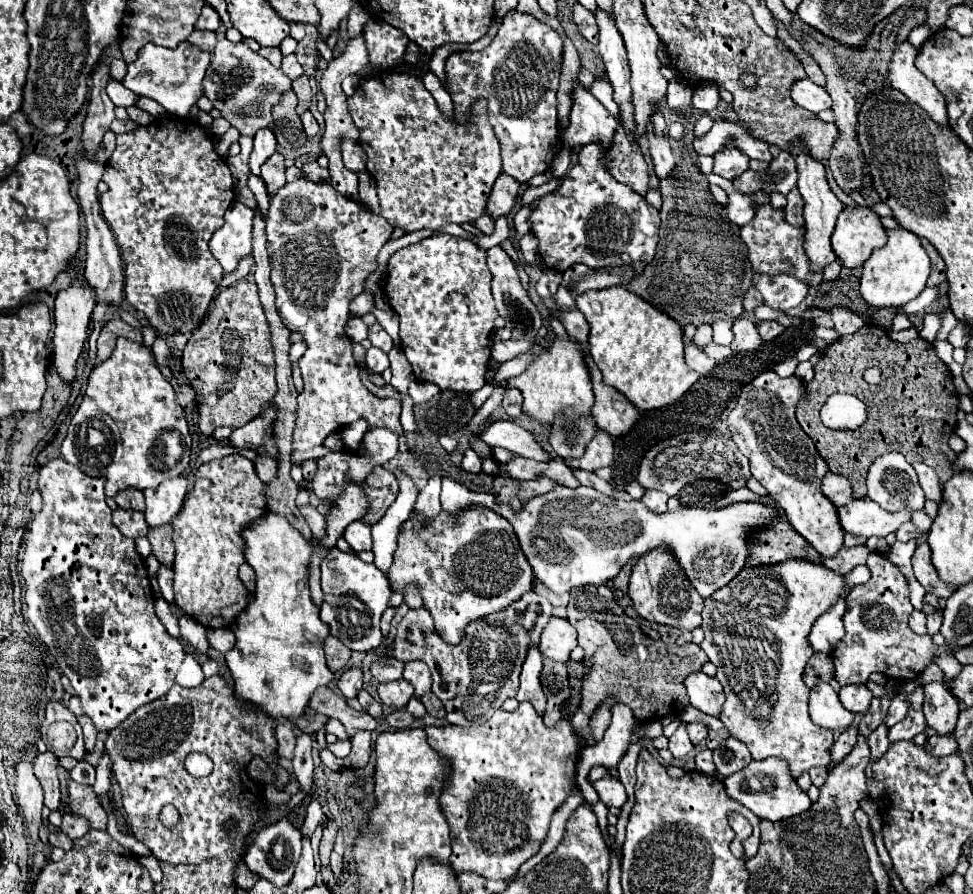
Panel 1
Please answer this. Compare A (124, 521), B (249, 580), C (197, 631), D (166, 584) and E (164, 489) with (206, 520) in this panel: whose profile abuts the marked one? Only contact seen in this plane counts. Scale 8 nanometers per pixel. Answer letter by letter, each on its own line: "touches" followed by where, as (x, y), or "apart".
A: apart
B: touches (242, 580)
C: touches (197, 621)
D: touches (172, 583)
E: touches (183, 501)

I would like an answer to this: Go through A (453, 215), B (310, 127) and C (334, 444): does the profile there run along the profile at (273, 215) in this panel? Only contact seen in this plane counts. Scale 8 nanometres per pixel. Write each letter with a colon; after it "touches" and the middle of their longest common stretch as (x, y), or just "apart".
A: touches (387, 221)
B: apart
C: touches (329, 435)

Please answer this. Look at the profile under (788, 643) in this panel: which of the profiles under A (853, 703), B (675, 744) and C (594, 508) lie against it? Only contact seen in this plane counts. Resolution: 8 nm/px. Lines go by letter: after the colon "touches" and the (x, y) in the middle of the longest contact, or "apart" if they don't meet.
A: apart
B: apart
C: touches (726, 584)

